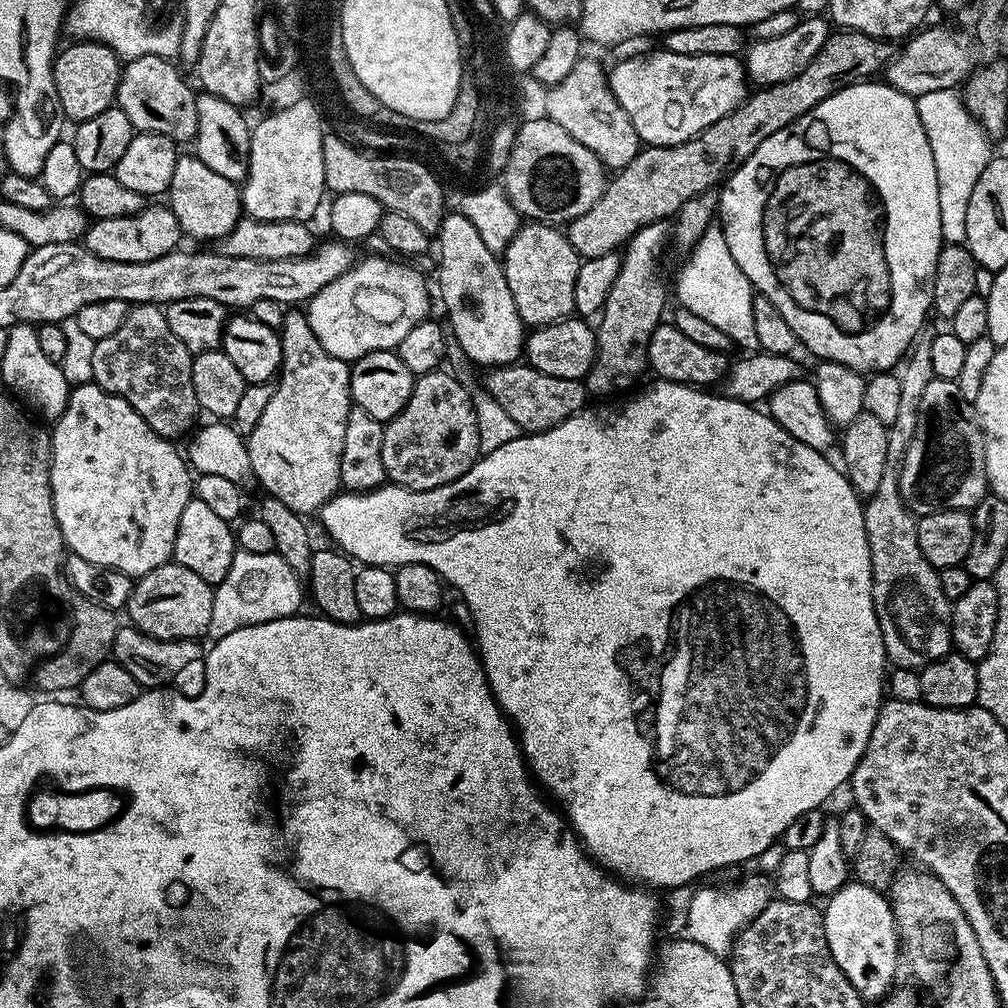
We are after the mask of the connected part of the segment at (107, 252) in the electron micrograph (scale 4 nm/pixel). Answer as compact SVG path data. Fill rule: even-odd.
M145 206L142 211L126 218L106 218L97 220L87 225L86 231L82 237L82 243L85 248L90 250L98 258L106 258L110 262L150 262L154 258L162 258L166 254L177 251L181 247L182 233L178 218L174 218L171 207L152 208Z

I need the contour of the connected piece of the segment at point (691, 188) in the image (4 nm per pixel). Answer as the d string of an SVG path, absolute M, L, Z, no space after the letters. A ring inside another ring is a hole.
M833 31L802 74L753 91L730 114L718 118L718 122L706 126L706 130L686 142L674 146L641 147L637 156L619 169L613 180L611 177L607 181L598 202L594 202L586 214L570 221L566 228L568 241L581 258L598 258L607 252L623 249L629 238L642 230L642 226L659 220L667 221L675 217L690 198L709 193L712 184L719 185L733 165L754 154L767 136L778 134L778 130L790 126L799 116L814 110L818 102L830 98L838 90L867 81L875 77L872 76L875 72L883 73L892 63L893 55L894 48L889 41L861 32Z

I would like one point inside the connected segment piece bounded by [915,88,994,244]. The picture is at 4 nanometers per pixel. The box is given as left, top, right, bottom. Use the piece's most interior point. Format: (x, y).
(962, 149)

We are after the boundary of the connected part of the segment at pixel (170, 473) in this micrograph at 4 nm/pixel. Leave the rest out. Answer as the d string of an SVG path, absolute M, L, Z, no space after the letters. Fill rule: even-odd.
M96 383L78 385L71 389L65 412L54 421L51 429L52 438L52 505L58 518L58 526L64 535L67 551L78 558L86 558L86 562L94 562L103 568L112 568L115 572L125 572L128 576L139 578L158 566L169 563L173 559L174 538L178 534L178 518L182 518L182 510L186 510L186 502L194 496L194 476L186 463L185 457L176 453L171 439L159 436L153 428L137 414L135 410L121 398L102 390Z

